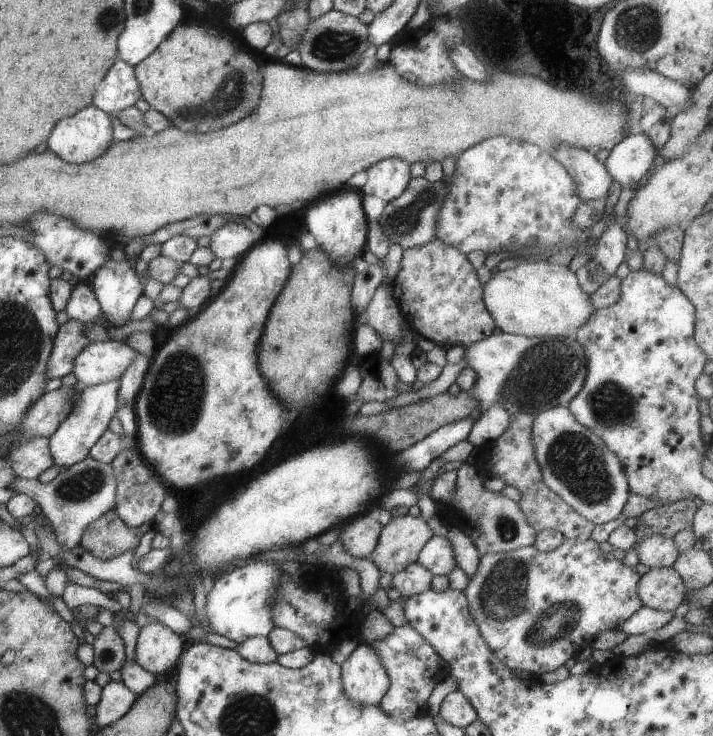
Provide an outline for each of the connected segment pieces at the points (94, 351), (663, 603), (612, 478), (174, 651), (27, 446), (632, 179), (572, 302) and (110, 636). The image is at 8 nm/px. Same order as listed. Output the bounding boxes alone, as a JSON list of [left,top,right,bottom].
[[73,340,135,386],[635,566,687,612],[531,405,630,525],[134,622,183,675],[5,436,53,480],[603,130,657,189],[482,262,593,337],[92,626,125,672]]

